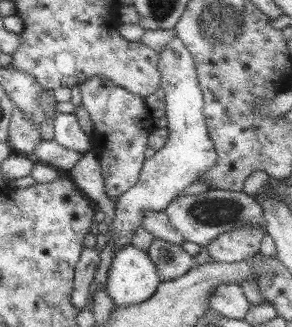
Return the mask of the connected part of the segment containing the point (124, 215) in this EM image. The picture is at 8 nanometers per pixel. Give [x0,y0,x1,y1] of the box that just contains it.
[111,35,218,253]

